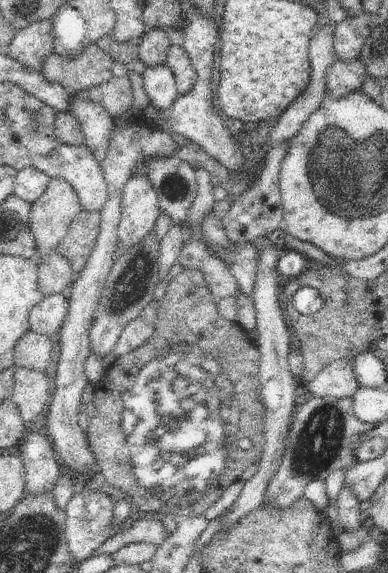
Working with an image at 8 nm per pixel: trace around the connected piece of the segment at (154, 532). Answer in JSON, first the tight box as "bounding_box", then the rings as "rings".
{"bounding_box":[94,515,168,556],"rings":[[[136,515],[134,524],[129,529],[116,528],[111,538],[108,538],[100,548],[96,548],[94,556],[113,555],[120,548],[131,543],[149,543],[158,547],[164,543],[168,532],[164,524],[158,520],[142,519],[140,515]]]}

